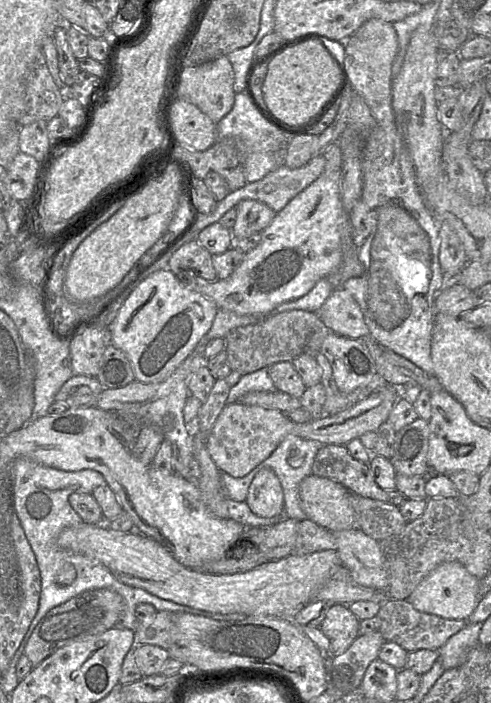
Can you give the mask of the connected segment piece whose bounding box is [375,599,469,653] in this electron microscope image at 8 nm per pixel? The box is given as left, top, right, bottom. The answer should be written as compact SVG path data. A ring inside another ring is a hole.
M388 599L377 615L377 631L386 642L394 642L408 653L418 650L438 650L453 635L462 630L469 622L467 620L445 619L437 615L416 610L407 600Z

